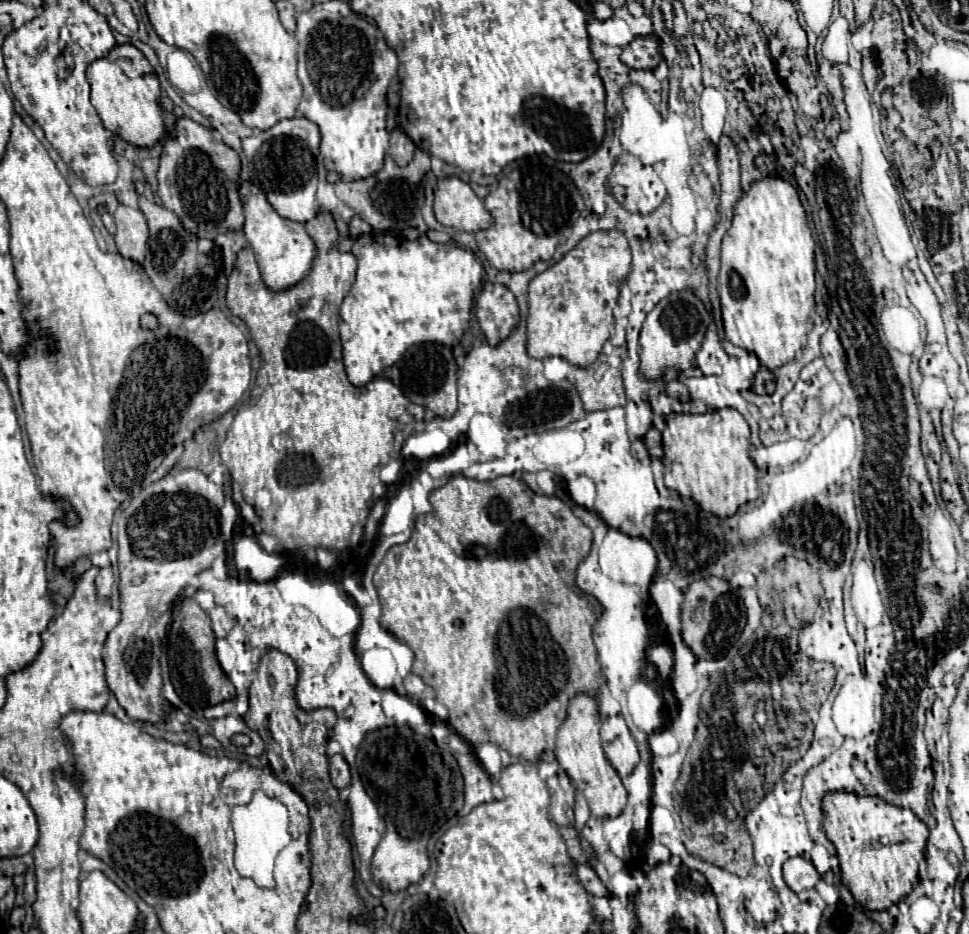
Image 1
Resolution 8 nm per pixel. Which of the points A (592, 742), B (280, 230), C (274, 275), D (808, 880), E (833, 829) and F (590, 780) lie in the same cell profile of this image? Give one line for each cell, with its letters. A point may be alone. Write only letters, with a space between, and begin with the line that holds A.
A F
B C
D
E

